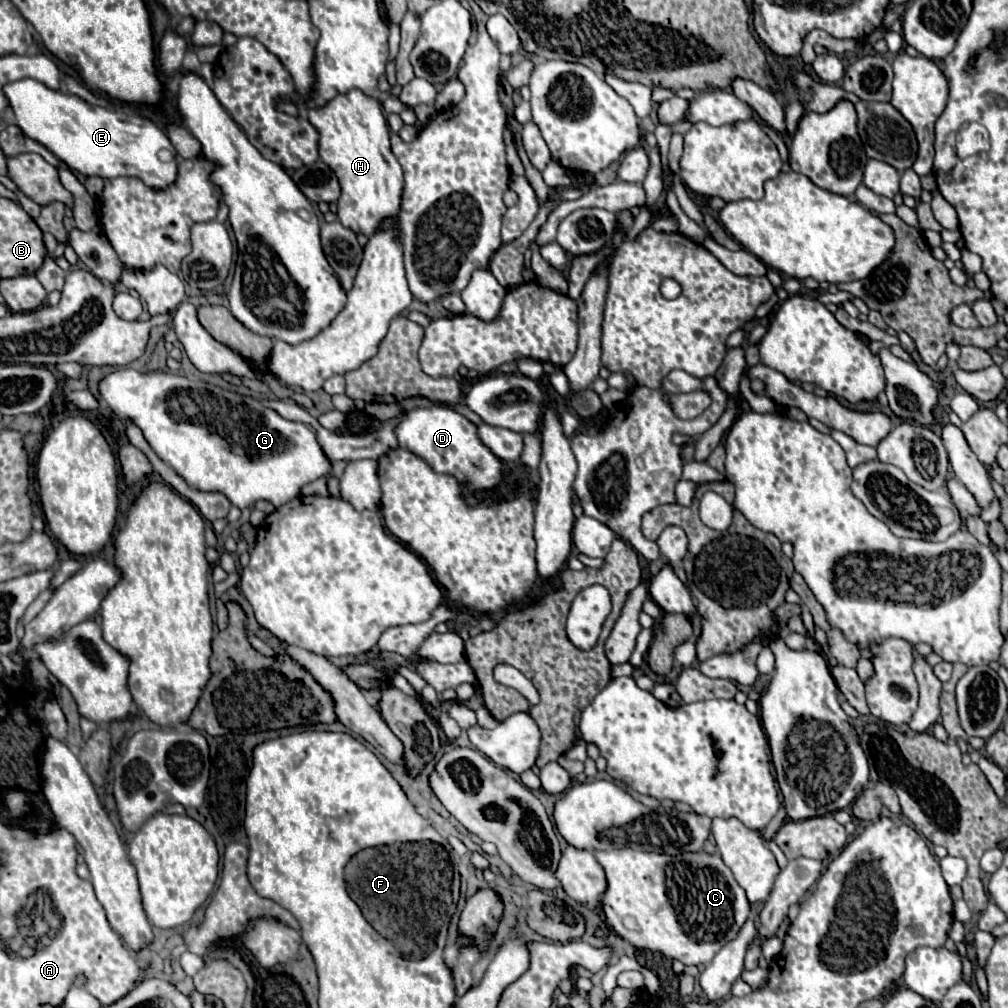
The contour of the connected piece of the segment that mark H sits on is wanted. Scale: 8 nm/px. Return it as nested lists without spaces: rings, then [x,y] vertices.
[[[354,88],[320,108],[306,108],[306,118],[320,132],[320,158],[336,172],[342,186],[338,220],[354,232],[372,236],[380,220],[398,216],[404,186],[402,168],[390,150],[390,130],[380,100]]]

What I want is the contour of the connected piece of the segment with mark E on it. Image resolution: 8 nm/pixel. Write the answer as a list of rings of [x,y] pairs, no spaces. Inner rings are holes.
[[[36,80],[10,82],[4,86],[4,92],[22,132],[52,150],[70,170],[100,178],[134,176],[144,180],[144,184],[154,190],[168,188],[178,176],[176,160],[160,162],[158,158],[158,152],[164,148],[172,154],[176,152],[166,132],[150,118],[92,106],[74,94],[50,90]]]

